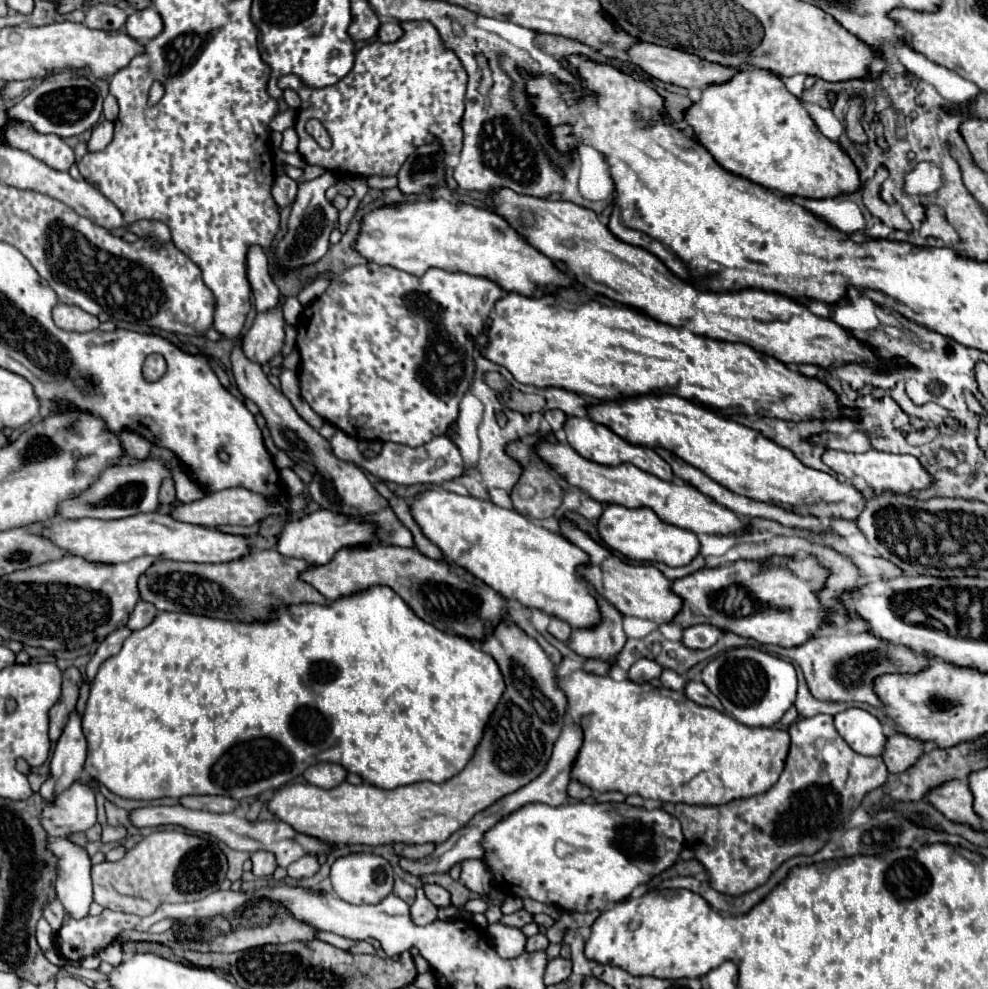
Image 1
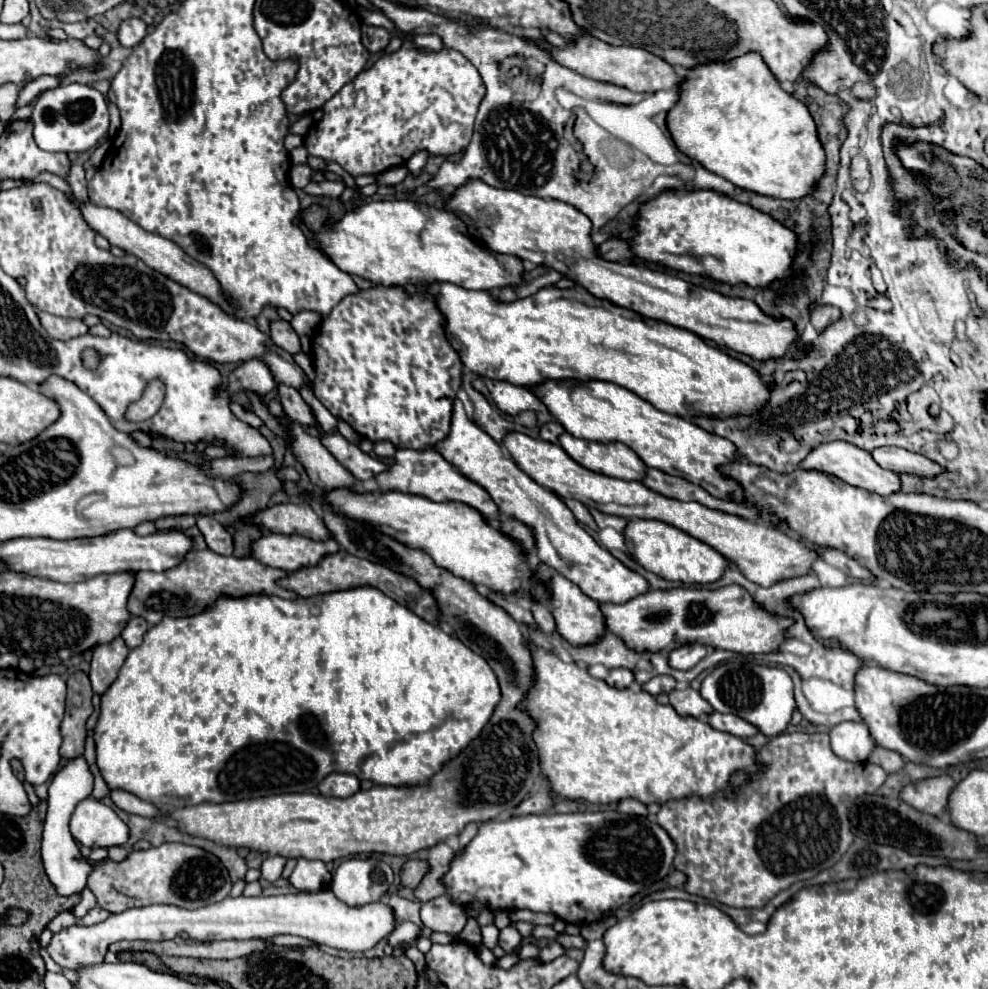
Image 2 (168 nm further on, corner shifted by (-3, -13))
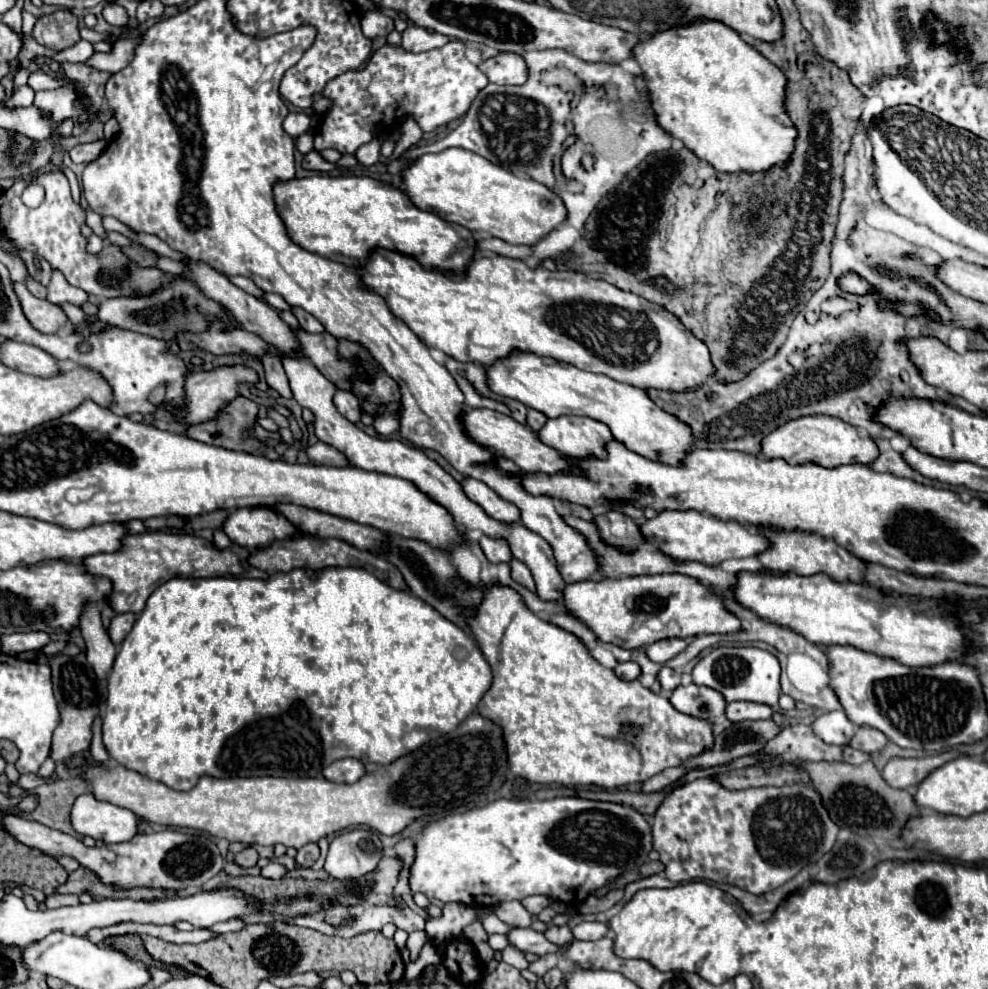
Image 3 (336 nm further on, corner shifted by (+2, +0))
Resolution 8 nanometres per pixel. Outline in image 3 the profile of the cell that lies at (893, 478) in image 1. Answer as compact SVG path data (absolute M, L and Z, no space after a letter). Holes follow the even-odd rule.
M798 417L794 421L786 421L786 425L774 429L762 439L760 455L764 459L784 459L790 465L816 463L822 467L838 467L838 465L870 465L878 457L878 447L870 437L860 437L856 427L836 419L836 417Z

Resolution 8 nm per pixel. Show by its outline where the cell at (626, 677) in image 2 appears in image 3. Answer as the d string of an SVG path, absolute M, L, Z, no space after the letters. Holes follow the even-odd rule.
M626 661L626 663L618 663L614 673L624 681L634 681L640 677L640 667L634 661Z

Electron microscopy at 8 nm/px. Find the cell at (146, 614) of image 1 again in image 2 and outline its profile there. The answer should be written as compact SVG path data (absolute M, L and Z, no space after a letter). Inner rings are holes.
M133 616L129 620L129 624L125 626L125 630L121 632L121 638L125 638L125 644L129 648L135 648L139 646L139 642L143 640L143 634L149 630L149 624L145 618L139 618L139 616Z

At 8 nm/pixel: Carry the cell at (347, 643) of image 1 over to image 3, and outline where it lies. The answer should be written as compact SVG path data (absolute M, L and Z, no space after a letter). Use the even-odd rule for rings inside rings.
M326 567L326 569L320 569L318 575L314 569L292 569L288 573L276 573L268 579L244 579L244 577L212 577L212 579L170 579L166 581L164 585L160 585L152 595L150 599L146 601L146 607L144 611L140 613L140 617L136 619L132 631L128 633L128 637L122 641L120 645L120 651L116 655L116 661L114 661L114 667L112 667L112 673L108 677L108 699L106 699L106 719L102 723L102 739L104 739L104 747L106 751L110 753L110 757L132 769L132 771L138 771L142 775L146 775L148 779L152 781L160 781L164 783L166 787L170 789L176 789L176 791L190 791L198 779L202 775L210 775L210 777L262 777L262 775L272 775L272 777L318 777L320 771L338 761L338 759L344 759L344 757L354 757L362 763L382 763L382 765L388 765L390 761L418 749L420 745L424 745L426 741L434 739L434 737L440 737L442 733L450 733L450 729L456 729L474 709L476 705L480 703L480 699L484 697L484 693L490 689L492 685L492 671L490 671L490 665L488 661L484 659L482 651L478 649L476 641L464 633L464 629L460 629L458 625L454 625L452 621L446 621L446 617L442 617L436 609L430 609L430 605L426 605L426 601L422 601L420 597L414 597L410 591L398 591L382 581L378 581L370 571L366 569L360 569L360 567Z

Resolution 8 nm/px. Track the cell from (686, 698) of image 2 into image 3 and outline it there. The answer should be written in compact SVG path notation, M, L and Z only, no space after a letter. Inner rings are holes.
M694 683L680 685L678 689L674 689L670 703L680 713L686 713L698 719L706 719L706 721L714 721L726 711L726 699L722 697L722 693L710 687L694 685Z

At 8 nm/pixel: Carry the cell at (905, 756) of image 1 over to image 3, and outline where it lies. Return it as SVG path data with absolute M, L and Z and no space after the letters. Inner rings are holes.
M868 725L858 727L852 741L850 741L850 747L864 751L864 753L880 751L884 745L886 745L886 735L878 733L878 729L870 729Z

